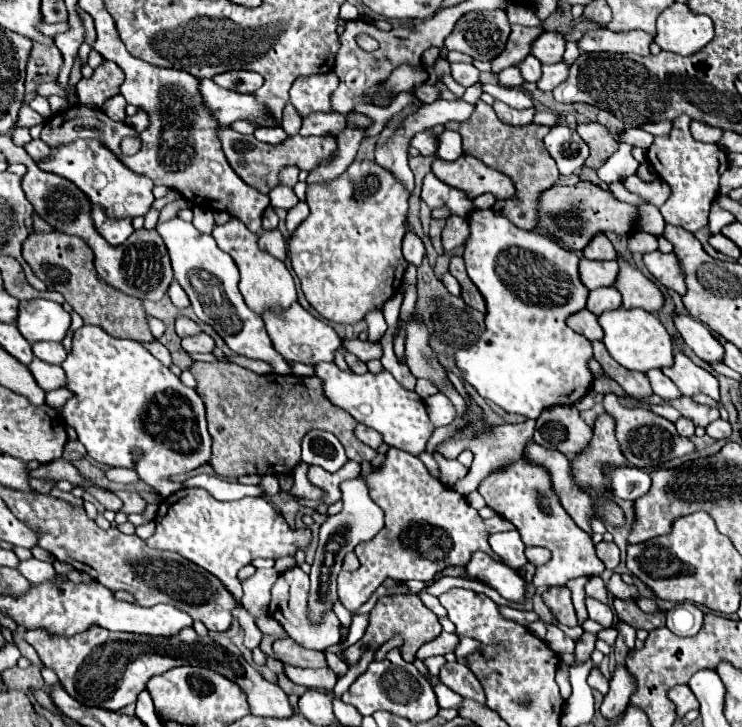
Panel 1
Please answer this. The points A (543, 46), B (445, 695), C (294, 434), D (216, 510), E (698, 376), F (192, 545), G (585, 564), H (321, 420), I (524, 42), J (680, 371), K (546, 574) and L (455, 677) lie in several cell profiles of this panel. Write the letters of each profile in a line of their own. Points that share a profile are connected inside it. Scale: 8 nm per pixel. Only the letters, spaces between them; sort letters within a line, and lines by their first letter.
A
B
C H
D F
E J
G K
I
L

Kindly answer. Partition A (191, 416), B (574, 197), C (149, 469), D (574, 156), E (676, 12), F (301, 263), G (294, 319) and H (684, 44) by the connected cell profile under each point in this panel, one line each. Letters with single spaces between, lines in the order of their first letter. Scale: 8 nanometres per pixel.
A C
B
D
E H
F
G

